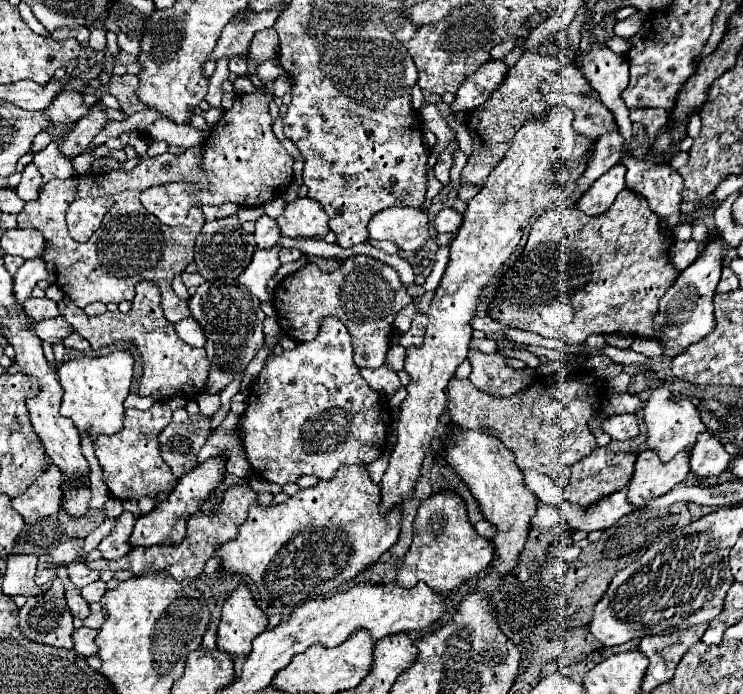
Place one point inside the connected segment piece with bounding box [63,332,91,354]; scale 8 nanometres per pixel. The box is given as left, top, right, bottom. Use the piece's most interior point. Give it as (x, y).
(74, 340)

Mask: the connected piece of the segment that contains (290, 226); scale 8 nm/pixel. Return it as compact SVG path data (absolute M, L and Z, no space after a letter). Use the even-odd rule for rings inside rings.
M297 198L285 206L285 212L277 218L283 236L289 238L323 238L329 232L327 214L315 200Z

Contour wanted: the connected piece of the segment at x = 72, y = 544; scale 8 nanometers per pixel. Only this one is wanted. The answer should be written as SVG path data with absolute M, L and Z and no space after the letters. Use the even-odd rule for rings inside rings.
M73 538L65 544L59 544L53 552L49 552L47 556L41 556L41 562L55 562L55 564L69 564L73 562L83 548L83 538Z

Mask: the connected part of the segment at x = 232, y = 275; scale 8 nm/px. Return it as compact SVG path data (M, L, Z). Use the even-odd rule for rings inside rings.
M237 216L205 222L203 230L199 232L199 236L195 240L197 272L201 276L205 276L205 280L219 280L219 278L235 280L249 266L253 252L255 252L255 248L247 242L247 232L239 224Z

